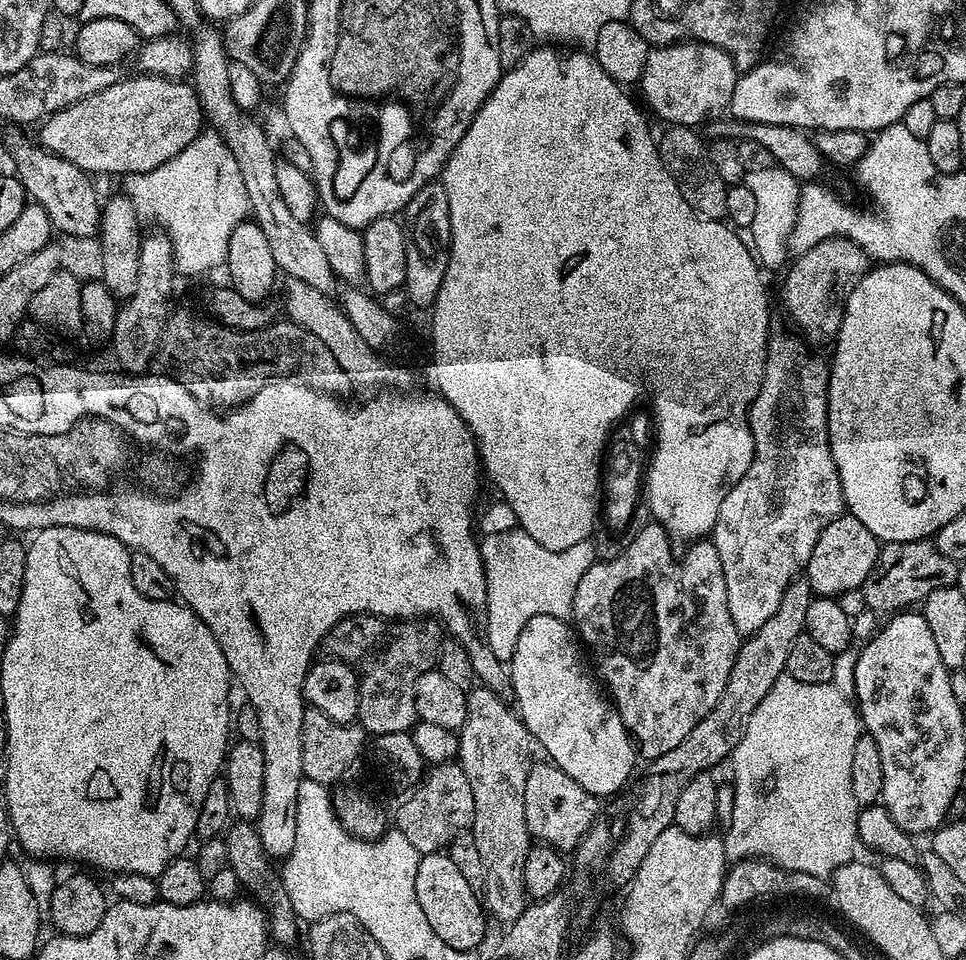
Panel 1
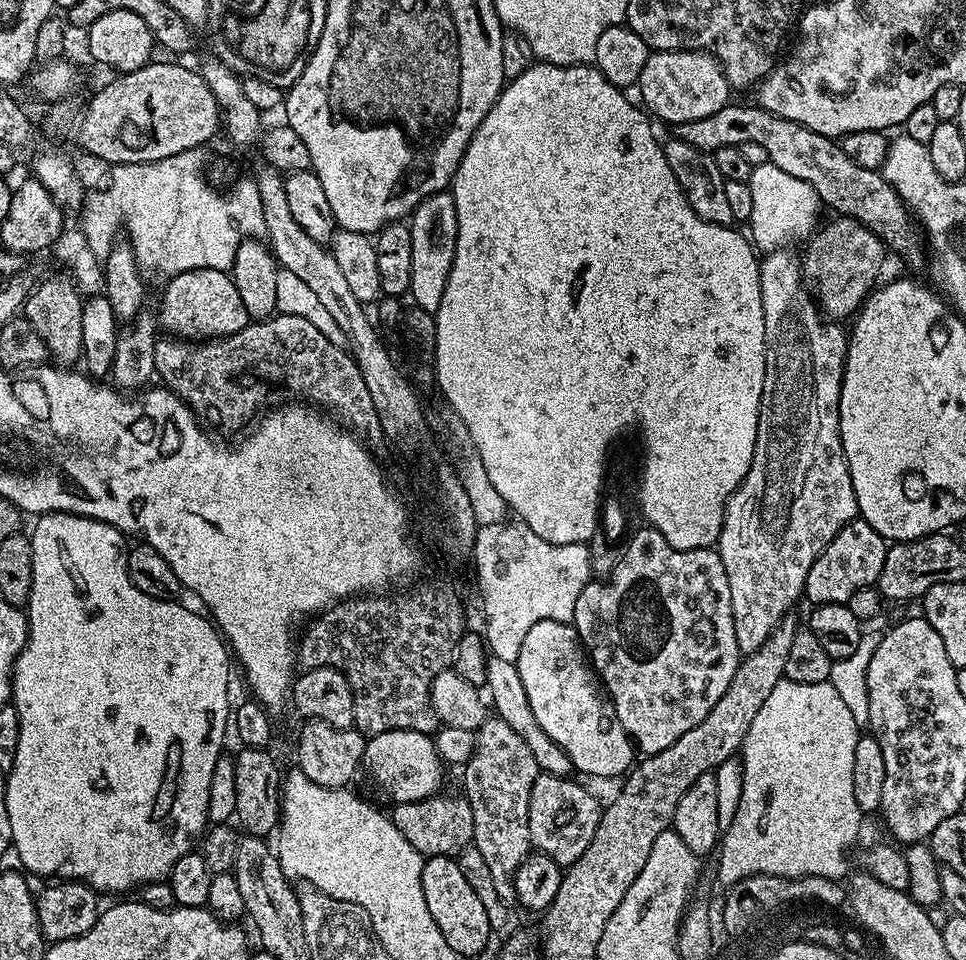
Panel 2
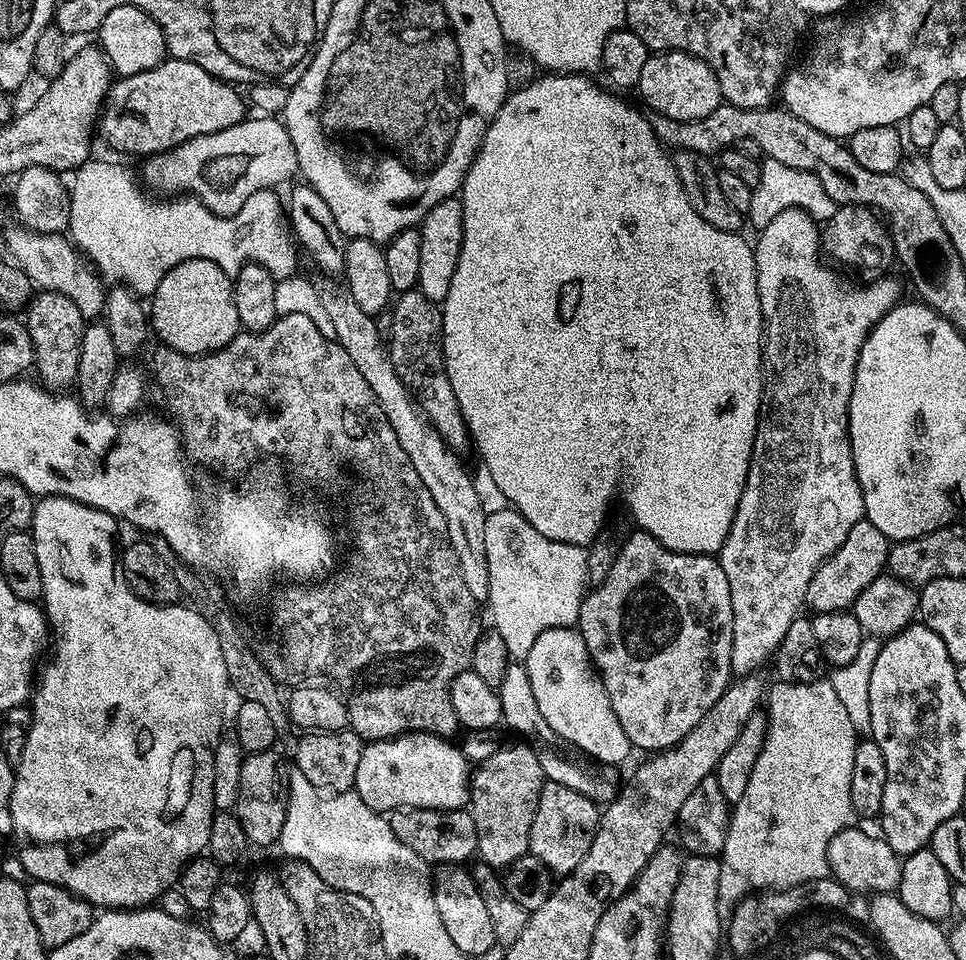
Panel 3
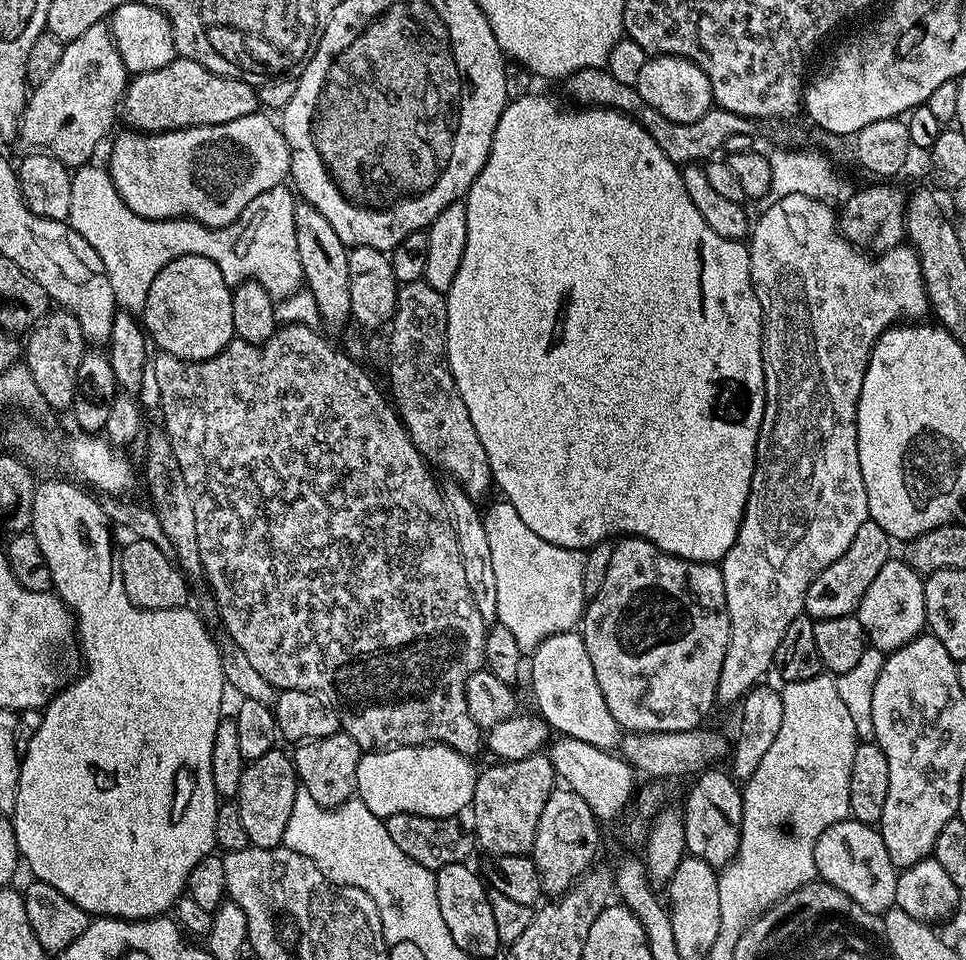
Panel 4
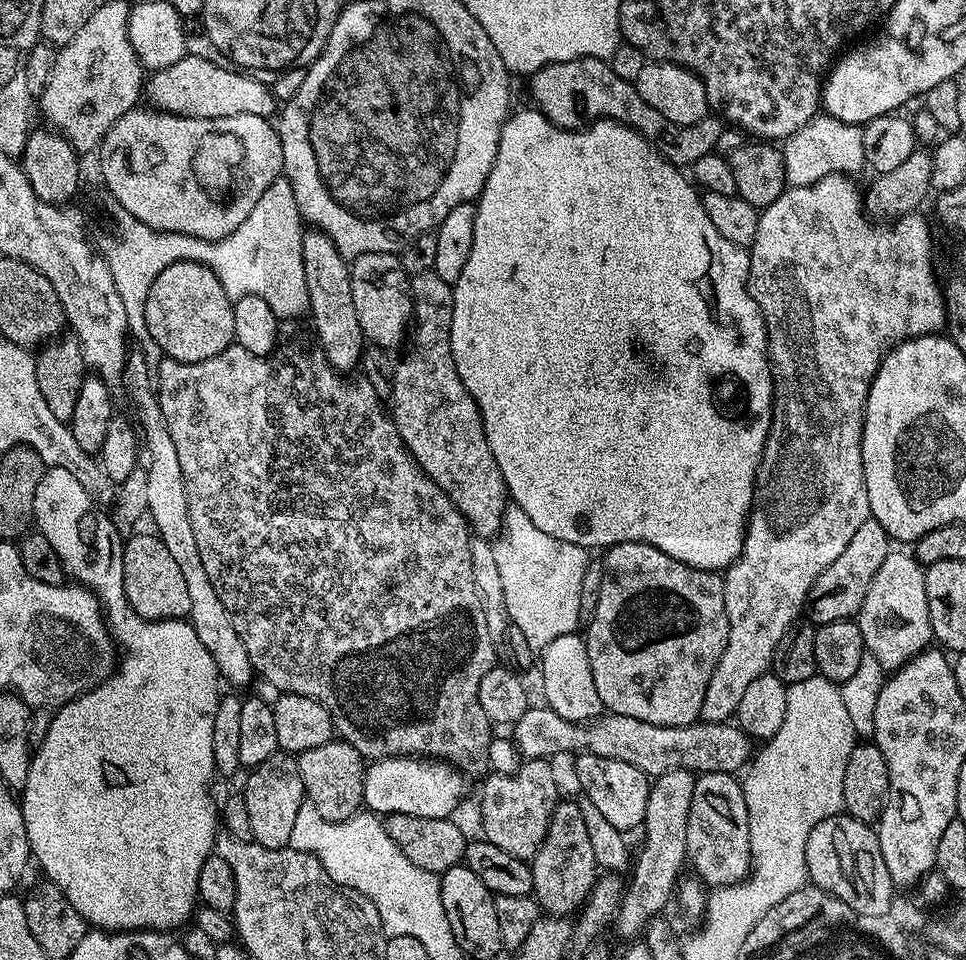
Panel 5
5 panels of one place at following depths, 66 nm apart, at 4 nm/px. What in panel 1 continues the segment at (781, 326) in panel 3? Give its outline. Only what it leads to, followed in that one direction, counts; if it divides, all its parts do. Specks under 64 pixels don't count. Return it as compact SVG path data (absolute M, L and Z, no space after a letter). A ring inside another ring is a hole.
M773 335L768 341L764 380L760 384L760 393L748 408L748 425L754 442L752 465L726 494L722 510L718 510L718 522L710 533L710 542L718 550L718 558L722 558L730 618L734 618L734 626L744 638L756 632L758 626L764 625L770 614L778 610L786 586L790 586L810 562L820 531L846 512L842 482L828 445L830 364L825 357L823 360L808 352L812 350L803 339L792 336Z

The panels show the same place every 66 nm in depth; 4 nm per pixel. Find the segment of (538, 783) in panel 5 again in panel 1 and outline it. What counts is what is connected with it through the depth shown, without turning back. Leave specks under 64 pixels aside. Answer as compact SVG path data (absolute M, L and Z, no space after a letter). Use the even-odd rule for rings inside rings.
M476 686L467 697L468 721L458 729L458 763L470 781L470 791L474 793L470 835L478 846L478 854L482 854L482 866L486 866L487 915L507 926L514 923L530 903L522 870L530 847L526 826L526 778L534 763L534 741L528 727L520 721L509 701L508 704L504 701L507 699L501 693Z

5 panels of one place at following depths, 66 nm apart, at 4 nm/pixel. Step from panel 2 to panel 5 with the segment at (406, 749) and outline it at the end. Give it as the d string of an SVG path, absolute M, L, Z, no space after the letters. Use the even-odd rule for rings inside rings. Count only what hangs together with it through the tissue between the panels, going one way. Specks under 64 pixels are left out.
M385 757L373 761L364 773L365 807L372 813L385 816L394 813L422 818L451 817L465 798L469 781L447 761L438 758Z

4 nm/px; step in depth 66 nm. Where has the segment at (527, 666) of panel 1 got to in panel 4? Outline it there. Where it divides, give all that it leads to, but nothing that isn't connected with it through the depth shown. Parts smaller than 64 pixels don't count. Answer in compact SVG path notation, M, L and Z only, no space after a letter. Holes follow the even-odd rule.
M579 631L559 632L546 638L531 653L532 660L532 692L536 695L539 715L543 716L549 727L561 737L569 736L588 742L590 746L598 746L603 750L612 750L622 739L622 729L614 722L614 714L606 706L606 698L602 698L602 690L598 690L598 678L594 678L594 665L590 662L590 654L586 654L586 642Z

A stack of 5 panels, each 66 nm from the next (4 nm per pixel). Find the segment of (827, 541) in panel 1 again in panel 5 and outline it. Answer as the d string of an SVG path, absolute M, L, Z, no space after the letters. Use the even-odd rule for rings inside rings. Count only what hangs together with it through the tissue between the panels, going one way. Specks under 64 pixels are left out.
M868 519L854 530L854 538L850 538L846 550L822 570L822 574L812 583L812 589L806 601L806 616L813 625L819 626L851 620L859 613L862 602L866 598L866 590L870 590L870 582L874 582L874 574L886 562L890 551L890 537L882 526L874 519Z

